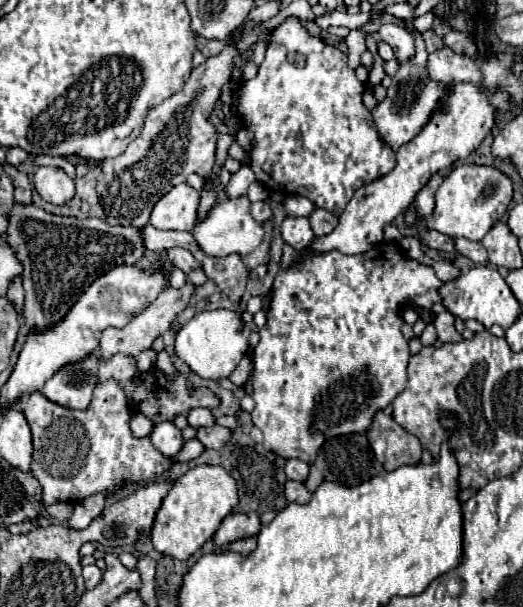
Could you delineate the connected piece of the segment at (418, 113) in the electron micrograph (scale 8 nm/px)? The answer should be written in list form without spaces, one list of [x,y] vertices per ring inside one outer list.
[[[409,32],[416,38],[416,54],[412,60],[400,64],[398,72],[392,76],[392,84],[388,88],[386,98],[382,102],[378,102],[378,106],[372,110],[372,118],[374,118],[374,124],[378,128],[382,142],[388,148],[392,148],[394,152],[398,152],[400,146],[408,144],[408,140],[412,140],[416,136],[416,132],[420,132],[420,128],[424,128],[424,124],[428,124],[428,120],[432,118],[432,112],[436,112],[436,108],[440,108],[440,96],[444,96],[444,92],[448,92],[448,84],[440,84],[428,76],[428,68],[426,68],[428,54],[424,48],[422,34]]]

